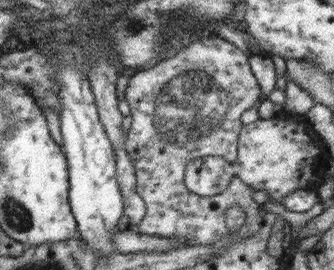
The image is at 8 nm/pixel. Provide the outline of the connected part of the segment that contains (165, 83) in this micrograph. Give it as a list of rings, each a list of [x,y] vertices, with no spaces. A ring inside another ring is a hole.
[[[216,33],[204,34],[204,39],[198,39],[191,44],[188,44],[185,48],[177,52],[175,56],[171,56],[168,59],[158,61],[156,66],[149,68],[148,70],[140,70],[129,78],[129,84],[126,88],[125,99],[130,106],[132,123],[125,139],[125,150],[130,156],[131,162],[135,169],[135,176],[137,177],[136,191],[142,196],[147,206],[147,212],[142,218],[141,223],[135,228],[141,234],[148,234],[153,236],[160,236],[161,238],[178,238],[182,243],[183,247],[186,246],[197,246],[197,245],[208,245],[216,243],[221,239],[224,239],[228,234],[236,234],[242,238],[248,238],[254,236],[258,229],[262,228],[262,216],[259,211],[264,210],[264,206],[257,204],[252,199],[253,187],[250,187],[247,183],[244,183],[237,175],[232,177],[228,187],[216,196],[204,197],[204,195],[193,194],[185,185],[185,171],[186,166],[198,157],[204,157],[206,155],[223,157],[226,161],[235,162],[237,160],[237,141],[240,130],[242,129],[243,123],[240,120],[240,116],[245,111],[252,109],[254,104],[260,99],[260,86],[258,81],[250,70],[250,64],[248,64],[248,56],[245,52],[240,50],[238,47],[232,44],[232,40],[226,40],[224,37]],[[235,203],[236,207],[243,209],[247,215],[246,223],[238,231],[230,231],[226,222],[224,221],[227,217],[224,212],[228,207]]]

